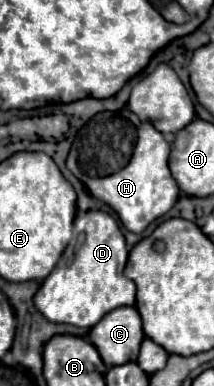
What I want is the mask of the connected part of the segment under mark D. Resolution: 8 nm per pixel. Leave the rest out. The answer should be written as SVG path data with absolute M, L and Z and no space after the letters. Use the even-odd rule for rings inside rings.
M105 211L79 213L73 221L73 239L69 241L55 269L49 273L47 279L43 279L39 291L33 297L33 303L37 311L51 323L69 323L75 327L91 329L95 323L99 323L99 319L103 319L103 315L107 315L107 311L123 305L135 305L135 283L123 275L125 263L127 245L117 221Z

